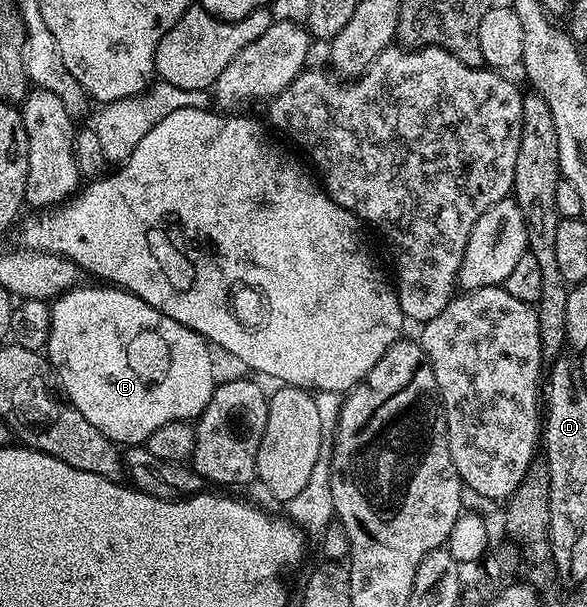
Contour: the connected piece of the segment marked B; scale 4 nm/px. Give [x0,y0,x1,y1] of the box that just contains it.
[47,285,215,445]

